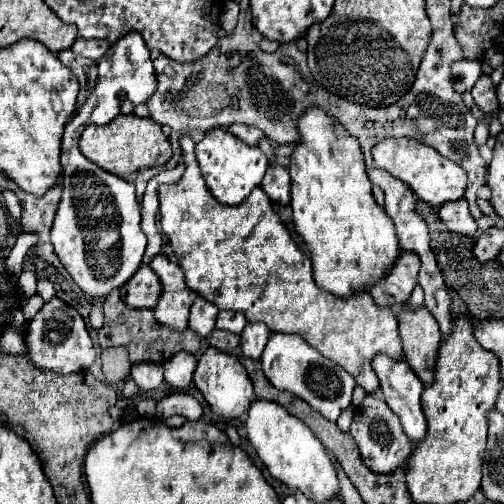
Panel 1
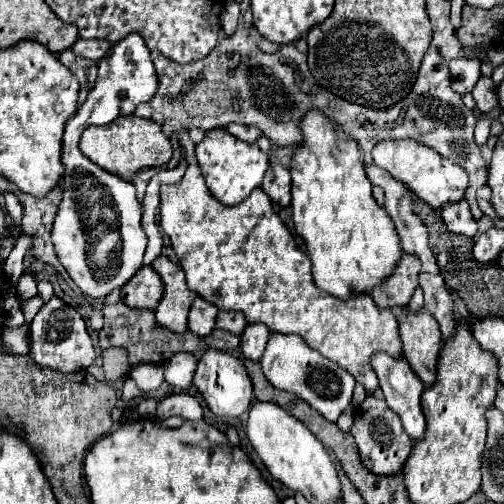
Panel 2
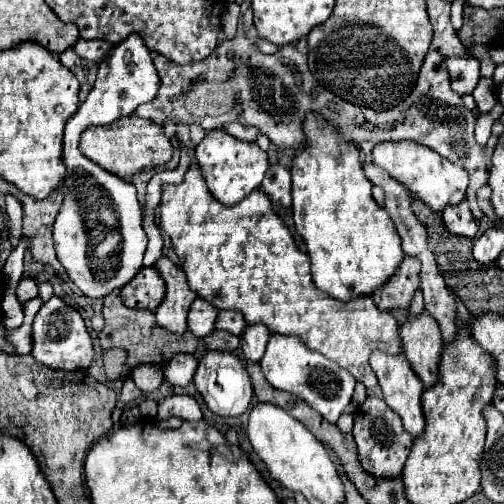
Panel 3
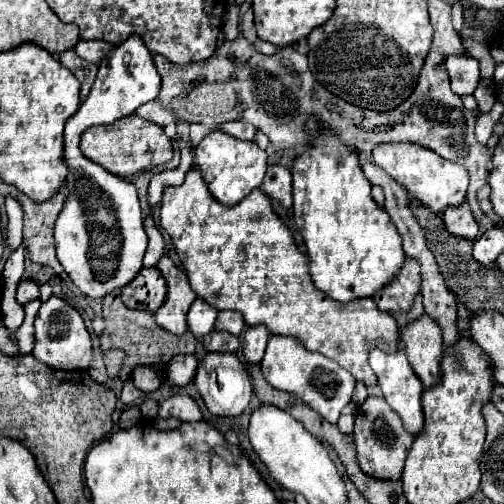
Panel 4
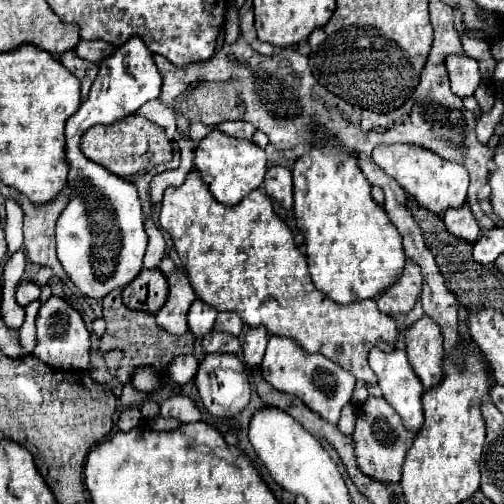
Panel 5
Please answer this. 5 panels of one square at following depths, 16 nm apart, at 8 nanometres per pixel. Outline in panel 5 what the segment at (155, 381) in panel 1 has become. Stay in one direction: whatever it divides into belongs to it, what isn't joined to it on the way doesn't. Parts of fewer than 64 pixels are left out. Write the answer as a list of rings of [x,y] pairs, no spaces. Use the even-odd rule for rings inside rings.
[[[136,368],[132,376],[132,386],[140,392],[152,392],[158,386],[158,376],[150,368]]]

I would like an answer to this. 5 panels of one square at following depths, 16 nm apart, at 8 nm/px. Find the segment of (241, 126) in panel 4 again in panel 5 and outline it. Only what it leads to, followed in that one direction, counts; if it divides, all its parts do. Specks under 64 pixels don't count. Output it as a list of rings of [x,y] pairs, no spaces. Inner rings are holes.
[[[220,122],[216,126],[216,130],[228,134],[228,136],[234,136],[234,138],[248,138],[248,140],[256,132],[256,128],[252,128],[252,124],[248,124],[248,122]]]

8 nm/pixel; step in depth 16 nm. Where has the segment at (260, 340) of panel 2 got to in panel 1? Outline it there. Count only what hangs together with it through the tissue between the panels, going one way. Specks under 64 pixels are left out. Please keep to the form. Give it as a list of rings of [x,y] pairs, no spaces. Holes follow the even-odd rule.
[[[246,324],[244,332],[240,334],[240,350],[246,358],[260,360],[264,346],[268,342],[270,330],[266,324]]]

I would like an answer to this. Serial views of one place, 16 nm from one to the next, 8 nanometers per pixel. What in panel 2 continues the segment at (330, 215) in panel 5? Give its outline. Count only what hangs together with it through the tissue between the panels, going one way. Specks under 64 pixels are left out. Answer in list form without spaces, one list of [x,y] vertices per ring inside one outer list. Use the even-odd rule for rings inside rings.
[[[310,110],[304,116],[300,128],[304,134],[304,144],[294,150],[290,166],[292,210],[296,232],[308,246],[314,284],[340,300],[348,300],[358,294],[370,294],[394,272],[404,256],[394,222],[372,198],[372,184],[364,174],[364,162],[358,144],[350,138],[344,138],[344,132],[340,132],[340,128],[336,128],[336,124],[328,120],[320,110]]]

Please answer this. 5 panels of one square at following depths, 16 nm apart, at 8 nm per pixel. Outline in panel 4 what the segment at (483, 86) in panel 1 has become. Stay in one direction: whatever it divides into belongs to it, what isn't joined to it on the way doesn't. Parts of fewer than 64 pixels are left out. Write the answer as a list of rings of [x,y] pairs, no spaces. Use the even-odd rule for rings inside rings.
[[[482,80],[480,86],[474,92],[474,98],[476,98],[478,106],[480,106],[480,112],[490,112],[494,102],[496,102],[496,96],[492,92],[492,80]]]

